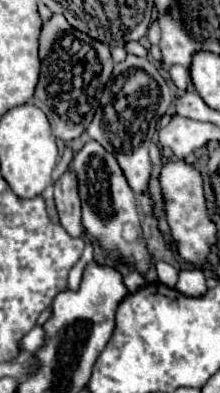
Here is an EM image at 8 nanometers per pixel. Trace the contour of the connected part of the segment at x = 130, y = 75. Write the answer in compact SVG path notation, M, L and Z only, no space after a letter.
M127 54L127 58L121 64L115 64L111 82L107 82L103 90L101 110L95 112L95 118L87 128L89 138L97 140L107 152L111 152L117 158L129 186L135 192L143 192L149 184L149 144L159 118L169 110L171 102L173 90L159 72L159 68L153 66L147 58Z

